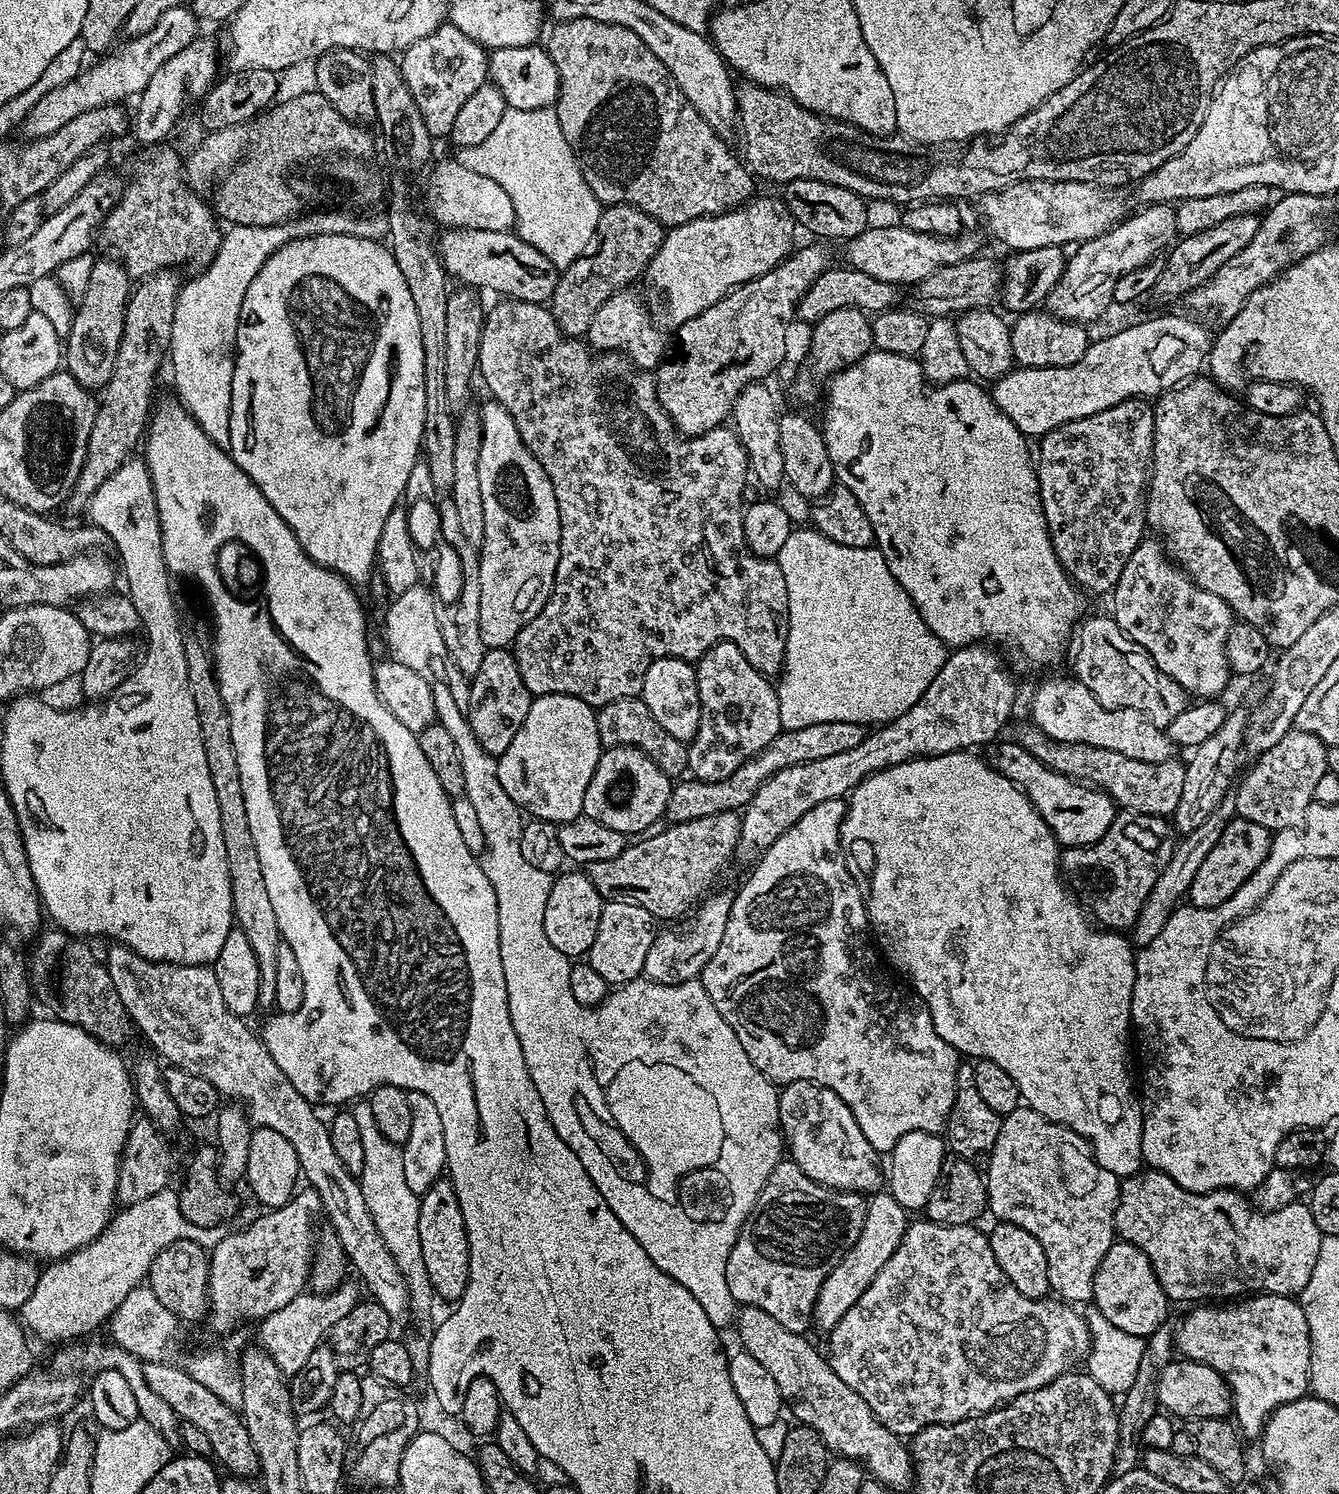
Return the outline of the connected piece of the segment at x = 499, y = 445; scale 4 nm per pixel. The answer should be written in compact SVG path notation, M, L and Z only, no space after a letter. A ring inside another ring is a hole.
M488 402L485 408L479 409L480 421L482 422L482 450L478 454L478 479L482 485L482 507L486 514L486 534L484 541L478 546L480 558L480 585L482 586L482 610L480 611L480 626L482 628L482 642L485 649L489 648L508 648L515 641L516 635L537 616L546 606L550 598L552 588L556 585L556 571L558 570L558 558L560 557L560 519L558 518L558 502L554 498L554 486L546 474L546 470L530 454L526 442L522 442L522 434L518 434L518 426L514 426L514 418L506 414L506 410L501 404Z

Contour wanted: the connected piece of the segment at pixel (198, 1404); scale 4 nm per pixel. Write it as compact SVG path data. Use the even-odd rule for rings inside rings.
M150 1360L144 1364L146 1382L150 1385L150 1390L154 1390L154 1394L165 1399L170 1410L174 1410L183 1423L198 1426L198 1430L204 1431L209 1436L212 1456L221 1465L224 1463L231 1475L255 1477L260 1471L258 1454L254 1450L254 1442L250 1442L250 1434L237 1409L224 1404L222 1398L218 1398L216 1394L210 1394L210 1390L202 1386L202 1382L194 1382L187 1367L180 1365L179 1368L176 1364L168 1363L164 1360Z

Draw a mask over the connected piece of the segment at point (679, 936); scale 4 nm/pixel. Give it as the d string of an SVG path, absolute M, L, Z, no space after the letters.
M713 891L695 909L695 912L697 911L696 917L693 918L689 928L675 932L672 926L668 926L665 927L668 928L665 932L664 929L657 931L654 942L646 954L644 976L647 979L663 984L681 984L699 977L706 962L710 962L710 958L714 956L714 950L718 950L718 946L722 943L722 934L726 934L726 922L730 918L730 910L732 909L733 893L731 891L715 892Z

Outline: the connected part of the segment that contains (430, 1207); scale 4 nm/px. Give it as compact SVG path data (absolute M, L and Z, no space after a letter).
M441 1178L426 1190L426 1194L420 1197L420 1209L418 1210L418 1242L422 1242L422 1262L426 1262L426 1274L430 1278L430 1286L437 1297L440 1296L449 1302L455 1302L466 1294L466 1282L470 1278L470 1246L466 1234L466 1222L462 1218L462 1206L458 1202L458 1194L454 1194L452 1181Z

